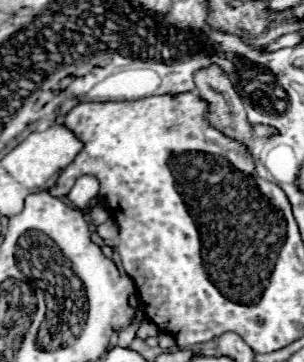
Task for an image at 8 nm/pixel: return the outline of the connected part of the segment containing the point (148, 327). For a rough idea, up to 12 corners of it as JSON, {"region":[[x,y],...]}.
{"region":[[144,319],[136,337],[146,339],[158,335],[158,329],[150,319]]}

